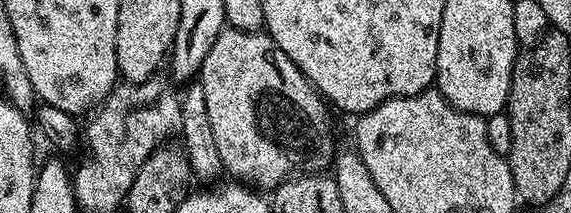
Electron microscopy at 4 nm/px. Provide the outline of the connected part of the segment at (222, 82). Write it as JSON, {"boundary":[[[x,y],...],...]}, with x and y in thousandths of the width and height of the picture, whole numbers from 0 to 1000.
{"boundary":[[[389,136],[370,202],[363,277],[356,277],[349,394],[363,465],[377,690],[384,690],[384,746],[391,746],[394,812],[408,826],[403,836],[471,897],[508,822],[569,803],[574,775],[578,789],[578,516],[469,155]]]}

